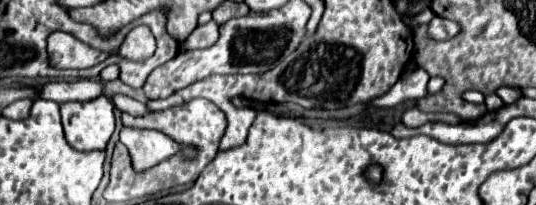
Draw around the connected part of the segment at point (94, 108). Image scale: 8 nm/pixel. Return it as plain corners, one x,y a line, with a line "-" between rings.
106,96
60,106
66,140
80,152
104,150
114,132
114,104

